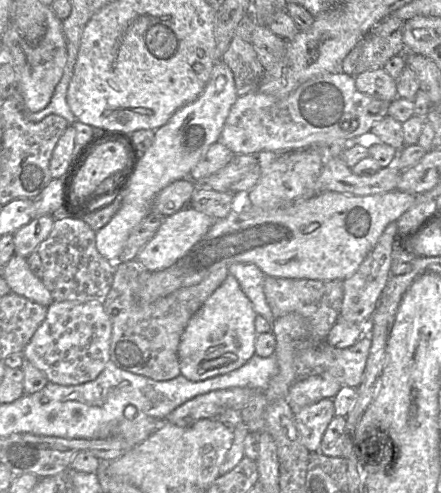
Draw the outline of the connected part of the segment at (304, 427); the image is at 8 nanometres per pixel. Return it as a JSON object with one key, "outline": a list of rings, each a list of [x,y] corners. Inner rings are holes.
{"outline":[[[330,398],[294,410],[301,443],[310,453],[320,452],[323,434],[334,416],[333,399]]]}

